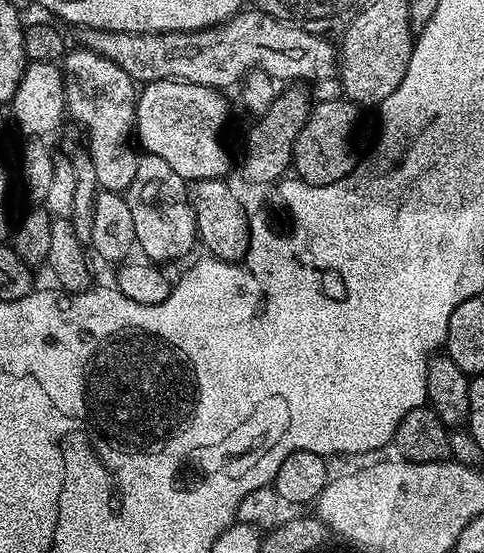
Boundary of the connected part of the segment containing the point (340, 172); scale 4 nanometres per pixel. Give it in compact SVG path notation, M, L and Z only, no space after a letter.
M347 98L334 102L319 102L306 118L306 126L298 134L292 147L291 167L295 175L308 184L326 186L346 178L356 167L358 152L352 149L352 135L356 132L357 105Z

